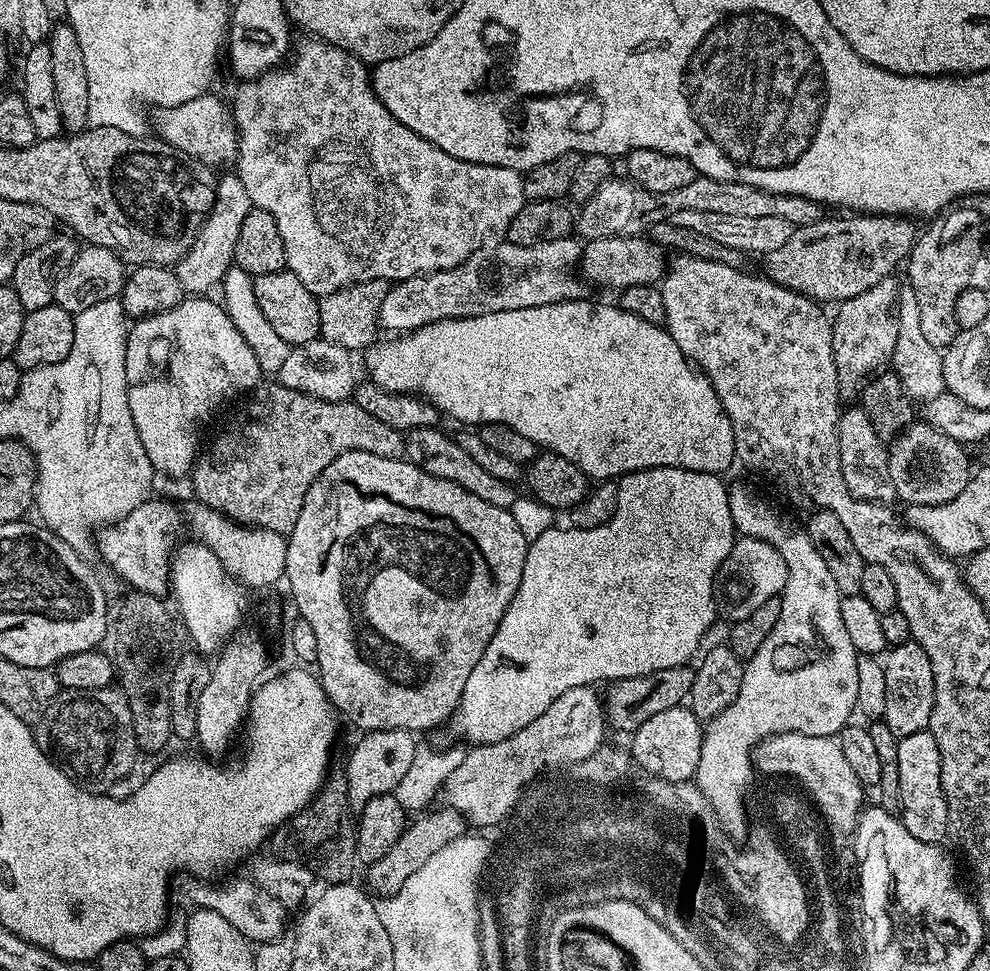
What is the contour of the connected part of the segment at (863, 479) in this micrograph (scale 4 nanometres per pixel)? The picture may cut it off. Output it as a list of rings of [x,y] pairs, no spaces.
[[[845,407],[838,422],[838,450],[840,451],[840,469],[842,478],[859,500],[869,500],[875,504],[891,505],[896,500],[894,481],[890,478],[888,465],[888,444],[878,438],[878,430],[874,430],[874,422],[864,413],[863,407]]]

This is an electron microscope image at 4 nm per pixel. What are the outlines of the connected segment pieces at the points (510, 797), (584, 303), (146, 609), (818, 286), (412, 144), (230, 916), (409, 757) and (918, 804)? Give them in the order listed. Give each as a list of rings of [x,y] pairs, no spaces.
[[[574,686],[574,690],[566,690],[562,698],[554,698],[554,702],[550,702],[550,706],[546,706],[546,710],[542,710],[542,714],[538,714],[530,726],[522,726],[522,730],[518,730],[518,734],[510,739],[502,738],[502,742],[469,747],[462,758],[462,766],[450,774],[443,786],[442,800],[448,803],[447,807],[452,812],[462,813],[469,825],[474,824],[482,830],[485,824],[492,824],[492,820],[500,820],[500,816],[508,812],[508,804],[520,803],[526,781],[532,772],[542,774],[590,758],[590,754],[594,754],[605,743],[604,732],[606,733],[604,702],[601,693],[596,691],[592,686]]]
[[[591,299],[563,300],[561,304],[534,306],[526,310],[502,310],[481,316],[458,316],[449,320],[439,320],[433,324],[424,324],[413,332],[399,338],[388,338],[388,341],[377,342],[367,349],[367,375],[378,386],[391,392],[410,392],[413,396],[423,396],[441,412],[452,420],[461,420],[464,426],[481,424],[505,424],[510,430],[518,430],[518,434],[530,438],[537,449],[553,452],[566,462],[574,462],[593,481],[612,482],[627,472],[637,472],[647,468],[685,468],[699,472],[724,474],[736,460],[734,446],[734,430],[730,426],[730,418],[724,413],[722,402],[714,390],[714,386],[697,370],[693,364],[678,350],[678,342],[659,324],[642,322],[642,318],[634,318],[626,310],[615,303],[591,304]]]
[[[135,590],[127,594],[129,596],[121,602],[120,609],[114,612],[110,655],[116,666],[118,687],[130,706],[137,749],[141,753],[160,752],[174,740],[170,718],[170,680],[177,660],[182,656],[182,649],[176,641],[178,624],[170,608],[168,613],[161,597]]]
[[[836,214],[829,218],[821,218],[818,222],[810,222],[810,226],[793,228],[789,240],[779,250],[770,250],[762,258],[763,275],[783,288],[809,296],[811,300],[825,302],[836,300],[843,302],[854,298],[854,294],[862,294],[862,290],[870,290],[870,286],[878,286],[882,278],[893,275],[896,267],[903,265],[912,252],[918,239],[918,228],[911,219],[903,216],[877,216],[875,214]]]
[[[304,39],[308,40],[302,41],[297,48],[295,45],[294,55],[287,63],[279,68],[273,68],[271,72],[263,72],[255,79],[243,81],[239,85],[241,88],[237,90],[236,97],[230,100],[236,133],[240,135],[234,172],[240,177],[242,186],[246,186],[246,194],[250,198],[252,207],[274,214],[274,222],[278,226],[278,234],[282,234],[282,246],[286,250],[284,263],[287,271],[302,278],[302,286],[306,286],[306,290],[310,290],[319,298],[337,292],[340,288],[347,288],[349,284],[360,284],[364,280],[395,282],[415,276],[427,276],[428,273],[438,270],[450,270],[466,262],[470,254],[501,243],[507,237],[510,222],[514,222],[518,210],[522,210],[522,206],[526,203],[523,175],[506,166],[462,162],[462,158],[454,158],[446,154],[446,150],[434,146],[426,138],[414,134],[414,130],[402,126],[402,122],[398,122],[398,118],[394,118],[394,114],[390,114],[390,110],[382,106],[376,91],[372,89],[370,68],[365,61],[344,48],[328,44],[325,40]]]
[[[192,878],[189,881],[184,892],[192,903],[191,907],[214,910],[222,914],[222,918],[226,918],[226,922],[230,922],[230,926],[234,926],[234,930],[238,930],[238,934],[242,934],[253,945],[269,944],[285,935],[284,927],[288,924],[289,909],[284,908],[278,898],[266,894],[266,890],[256,885],[255,880],[228,880],[220,885],[208,884],[212,882],[204,878]]]
[[[374,730],[364,732],[361,737],[348,756],[348,765],[342,769],[348,784],[348,807],[353,810],[364,808],[370,798],[395,793],[398,782],[402,782],[406,770],[410,770],[418,747],[417,737],[406,730]]]
[[[930,731],[898,739],[898,786],[900,787],[900,821],[918,838],[918,842],[943,845],[949,839],[948,807],[942,790],[942,762],[938,742]]]

